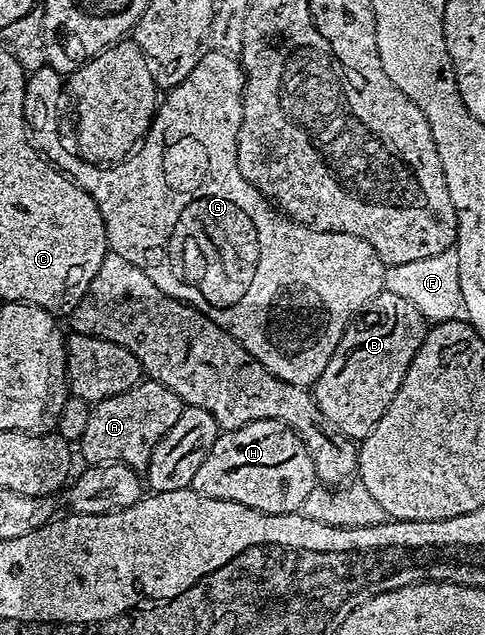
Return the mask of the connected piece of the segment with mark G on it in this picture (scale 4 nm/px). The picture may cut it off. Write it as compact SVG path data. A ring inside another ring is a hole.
M209 49L194 65L194 73L186 77L179 87L171 88L168 95L163 96L162 102L156 108L156 116L152 119L152 127L148 130L148 136L143 143L121 163L111 165L97 165L87 163L80 158L75 150L64 148L60 140L60 90L65 90L66 83L52 65L46 65L42 69L31 72L24 81L24 123L28 127L28 133L37 151L50 163L55 163L59 171L64 172L68 178L76 182L79 187L90 197L94 197L94 205L98 205L98 213L102 213L102 221L106 225L106 237L111 254L118 257L126 257L130 265L138 265L162 293L166 293L171 299L178 299L182 303L193 307L195 311L201 311L214 325L218 325L231 339L241 343L256 360L263 365L274 377L286 381L295 387L311 388L316 378L326 369L330 357L334 357L334 349L338 349L338 341L348 324L367 307L370 300L378 297L384 290L385 263L380 260L378 253L362 237L350 237L350 233L326 233L318 231L314 227L304 227L281 213L246 177L242 177L242 169L238 169L238 129L242 125L242 105L244 104L244 68L240 66L237 56L227 55L215 49Z

